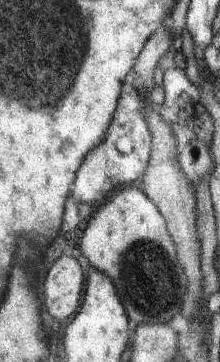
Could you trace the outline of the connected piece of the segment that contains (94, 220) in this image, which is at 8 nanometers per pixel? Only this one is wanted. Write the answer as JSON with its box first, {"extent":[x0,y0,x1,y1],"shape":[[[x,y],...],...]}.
{"extent":[81,184,186,328],"shape":[[[138,184],[117,188],[109,200],[91,213],[87,226],[83,230],[83,236],[81,236],[81,252],[87,258],[91,268],[100,270],[111,279],[125,309],[130,328],[141,323],[152,325],[167,323],[180,312],[186,291],[186,278],[177,260],[176,250],[171,235],[166,229],[164,218]]]}

